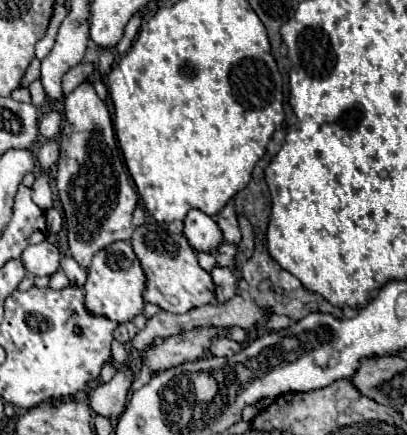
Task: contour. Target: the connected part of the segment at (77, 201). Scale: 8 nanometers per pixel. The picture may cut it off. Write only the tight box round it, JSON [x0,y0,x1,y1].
[55,82,139,268]

